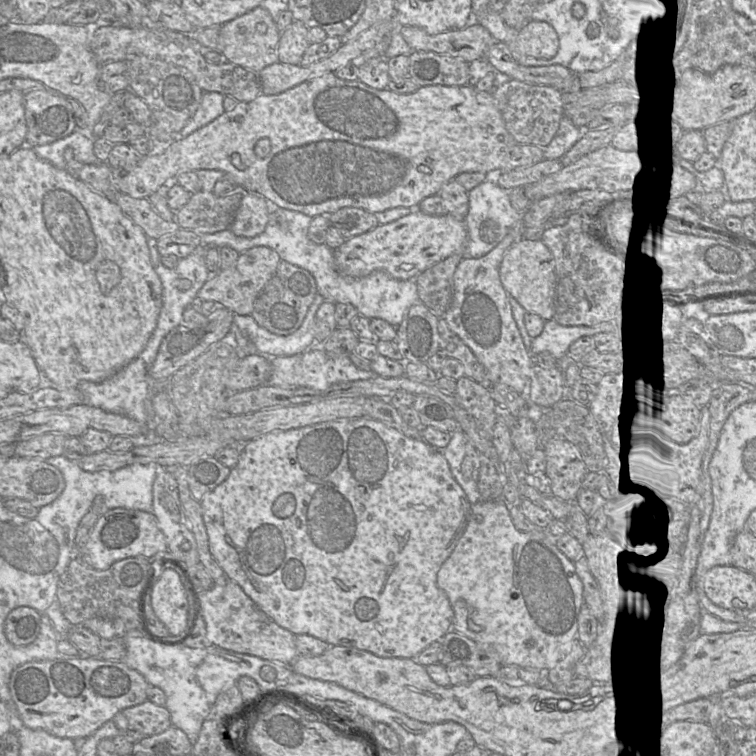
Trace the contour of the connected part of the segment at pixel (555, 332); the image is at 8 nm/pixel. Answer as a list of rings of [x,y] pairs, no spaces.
[[[551,319],[544,324],[543,331],[532,340],[529,351],[546,352],[556,359],[563,358],[576,340],[596,334],[612,334],[612,324],[596,326],[563,326]]]

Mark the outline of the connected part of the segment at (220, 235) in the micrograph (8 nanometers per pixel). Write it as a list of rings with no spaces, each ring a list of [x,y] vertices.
[[[280,208],[270,213],[265,230],[253,238],[237,236],[228,229],[199,235],[200,246],[229,247],[238,253],[259,246],[273,249],[282,261],[308,271],[315,279],[317,294],[321,295],[326,302],[351,304],[358,310],[359,315],[368,319],[379,318],[397,327],[409,309],[421,303],[415,280],[397,280],[382,271],[375,271],[364,277],[341,274],[335,265],[333,250],[326,244],[315,244],[308,238],[308,228],[312,218],[300,212]]]

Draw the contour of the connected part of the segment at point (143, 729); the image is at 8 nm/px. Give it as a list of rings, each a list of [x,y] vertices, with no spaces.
[[[149,700],[123,709],[113,721],[120,731],[136,730],[146,736],[159,734],[172,725],[168,709]]]

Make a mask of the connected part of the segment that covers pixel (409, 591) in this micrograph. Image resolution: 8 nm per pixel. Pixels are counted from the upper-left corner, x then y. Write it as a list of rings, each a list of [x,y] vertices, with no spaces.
[[[366,417],[269,432],[240,447],[237,465],[221,484],[203,496],[200,505],[214,559],[264,613],[294,635],[312,635],[330,645],[354,647],[383,658],[412,659],[453,627],[454,611],[439,585],[438,571],[463,534],[472,504],[454,478],[442,450],[434,450],[424,440],[407,437],[381,421]]]

